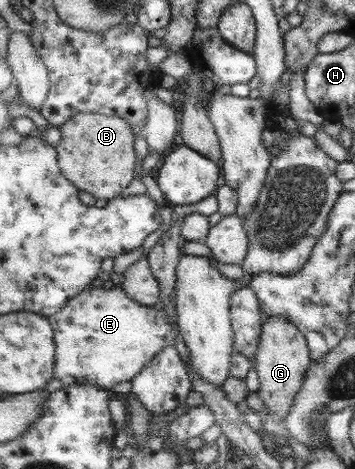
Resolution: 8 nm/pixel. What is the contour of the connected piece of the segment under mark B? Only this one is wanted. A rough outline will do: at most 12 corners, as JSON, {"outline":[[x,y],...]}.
{"outline":[[79,113],[56,147],[81,191],[114,200],[135,179],[125,118]]}

